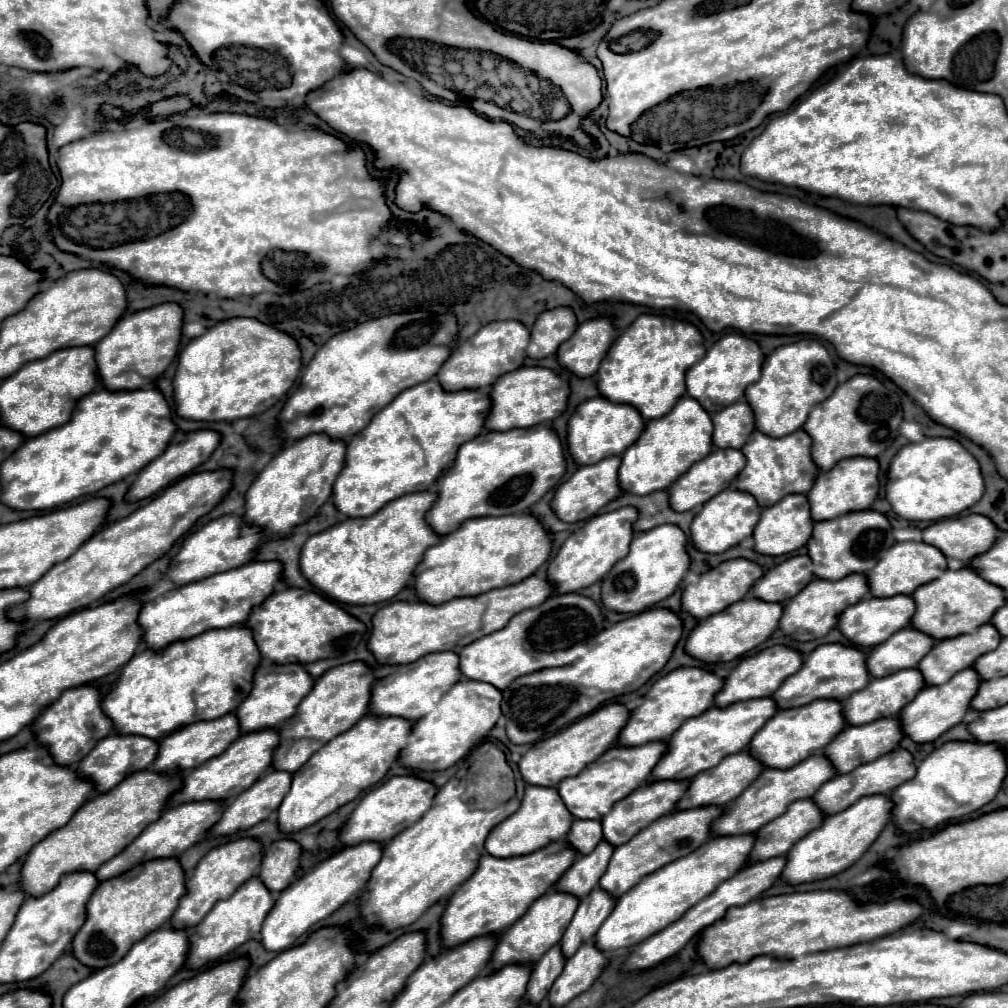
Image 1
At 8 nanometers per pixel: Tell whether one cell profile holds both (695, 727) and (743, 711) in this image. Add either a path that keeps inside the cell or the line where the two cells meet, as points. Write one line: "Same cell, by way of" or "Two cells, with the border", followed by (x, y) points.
Same cell, by way of (714, 732)

